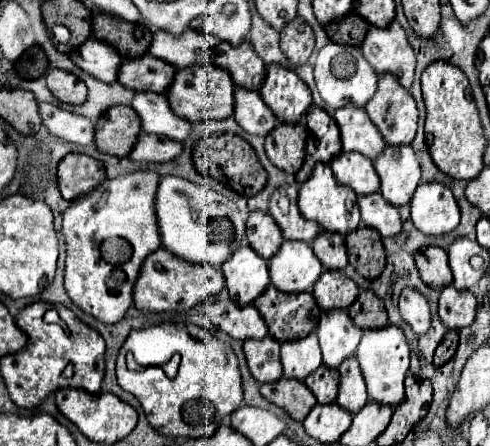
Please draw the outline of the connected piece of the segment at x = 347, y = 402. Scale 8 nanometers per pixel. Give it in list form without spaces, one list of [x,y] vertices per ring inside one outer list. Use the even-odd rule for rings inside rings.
[[[349,358],[339,370],[339,396],[337,404],[345,408],[351,414],[357,414],[365,404],[367,404],[367,392],[365,392],[365,382],[361,378],[361,368],[357,366],[355,358]]]

